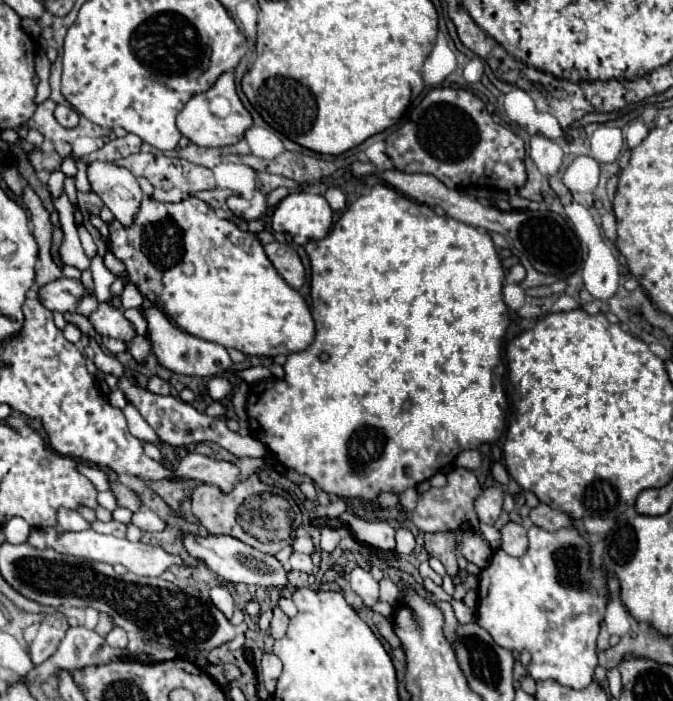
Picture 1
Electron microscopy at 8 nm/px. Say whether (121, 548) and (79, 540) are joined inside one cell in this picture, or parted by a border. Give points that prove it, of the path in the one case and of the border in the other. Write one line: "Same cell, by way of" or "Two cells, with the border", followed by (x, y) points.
Same cell, by way of (100, 539)

